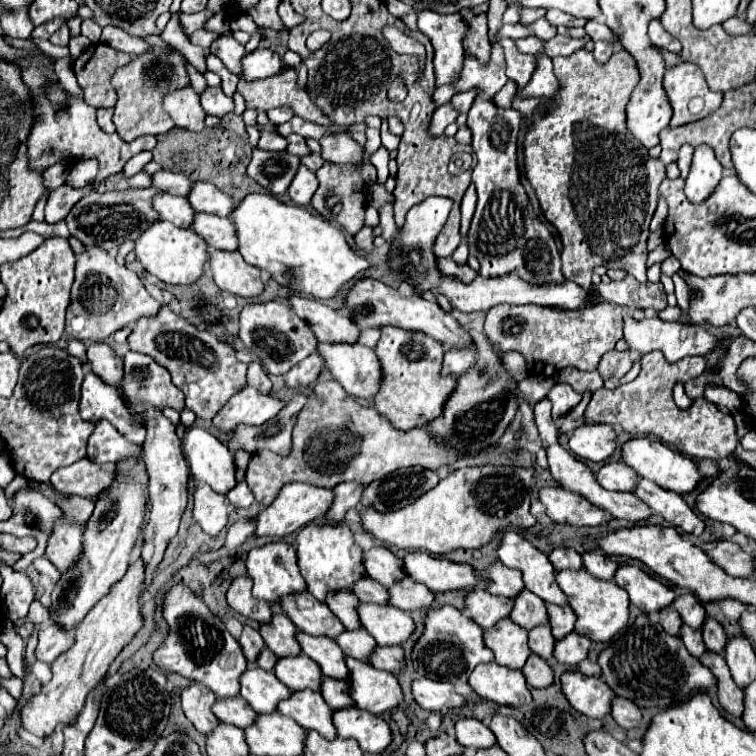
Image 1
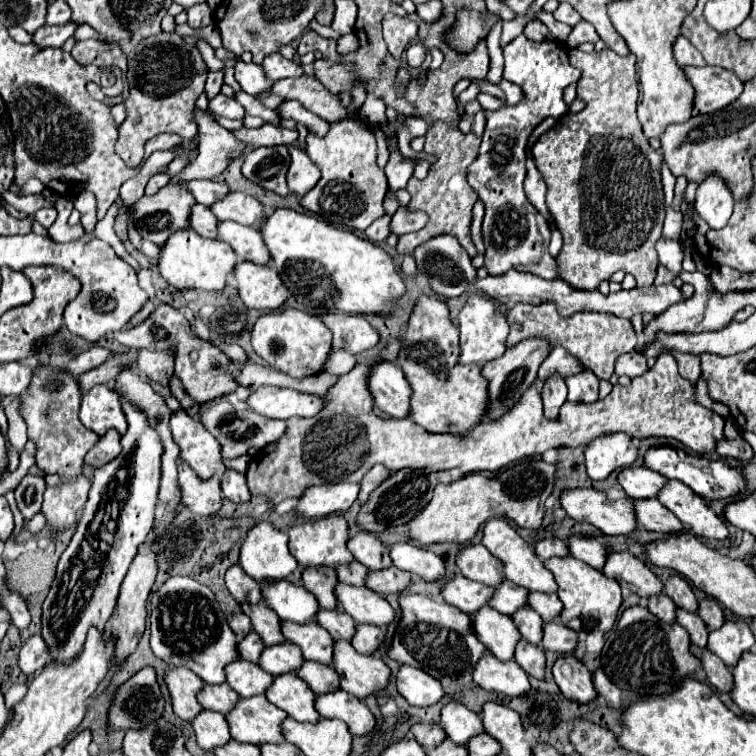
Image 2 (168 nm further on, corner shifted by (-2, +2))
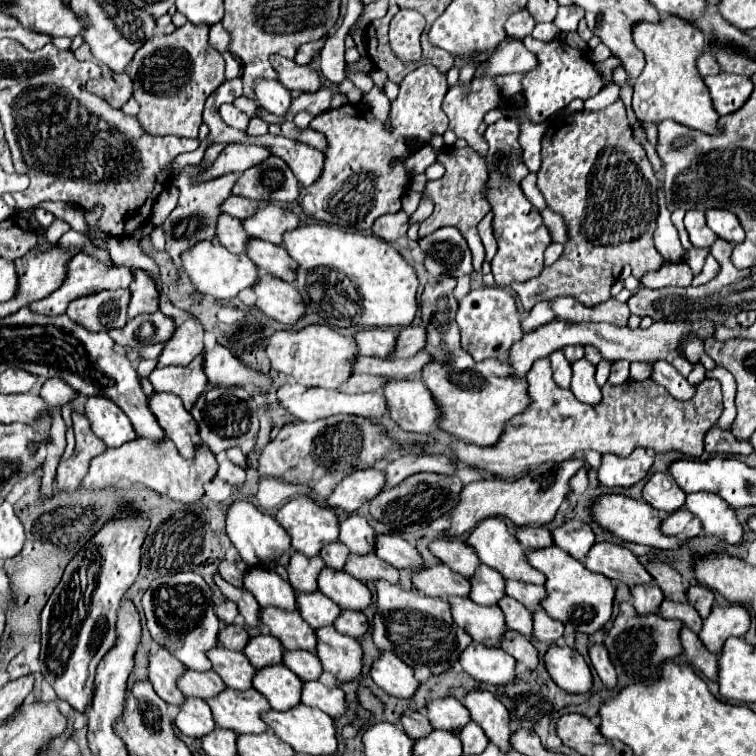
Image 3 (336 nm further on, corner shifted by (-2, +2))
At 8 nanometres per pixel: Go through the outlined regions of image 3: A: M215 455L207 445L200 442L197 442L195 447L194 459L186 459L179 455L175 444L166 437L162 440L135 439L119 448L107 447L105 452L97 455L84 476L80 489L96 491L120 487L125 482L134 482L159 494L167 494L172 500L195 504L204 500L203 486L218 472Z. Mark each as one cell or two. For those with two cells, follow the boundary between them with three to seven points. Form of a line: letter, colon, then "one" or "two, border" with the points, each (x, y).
A: one

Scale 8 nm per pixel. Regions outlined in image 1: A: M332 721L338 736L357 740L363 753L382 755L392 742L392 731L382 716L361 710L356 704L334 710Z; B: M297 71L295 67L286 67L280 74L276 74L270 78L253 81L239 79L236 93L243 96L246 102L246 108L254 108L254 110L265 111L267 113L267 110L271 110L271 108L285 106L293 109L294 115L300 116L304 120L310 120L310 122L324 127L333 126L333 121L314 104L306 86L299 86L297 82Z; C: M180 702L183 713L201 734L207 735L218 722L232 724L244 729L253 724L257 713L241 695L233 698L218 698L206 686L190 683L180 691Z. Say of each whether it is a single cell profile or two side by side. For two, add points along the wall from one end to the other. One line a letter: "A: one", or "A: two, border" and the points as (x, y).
A: one
B: one
C: two, border (217, 697), (210, 709), (218, 721)

